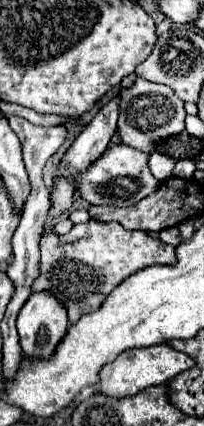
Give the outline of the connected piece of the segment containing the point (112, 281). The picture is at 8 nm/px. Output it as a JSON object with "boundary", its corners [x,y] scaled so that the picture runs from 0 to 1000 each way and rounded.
{"boundary":[[[412,521],[412,526],[363,526],[353,540],[314,554],[216,554],[196,563],[196,587],[206,587],[206,610],[196,610],[196,653],[167,662],[167,685],[186,681],[235,681],[235,667],[255,667],[255,690],[324,718],[333,728],[333,746],[343,756],[382,756],[392,742],[471,728],[510,700],[637,643],[716,629],[716,624],[755,624],[755,620],[853,620],[863,601],[853,601],[853,577],[824,577],[804,568],[784,568],[765,554],[725,554],[716,545],[637,545],[618,535],[598,535],[578,521],[539,521],[539,526],[500,526],[500,521]]]}

